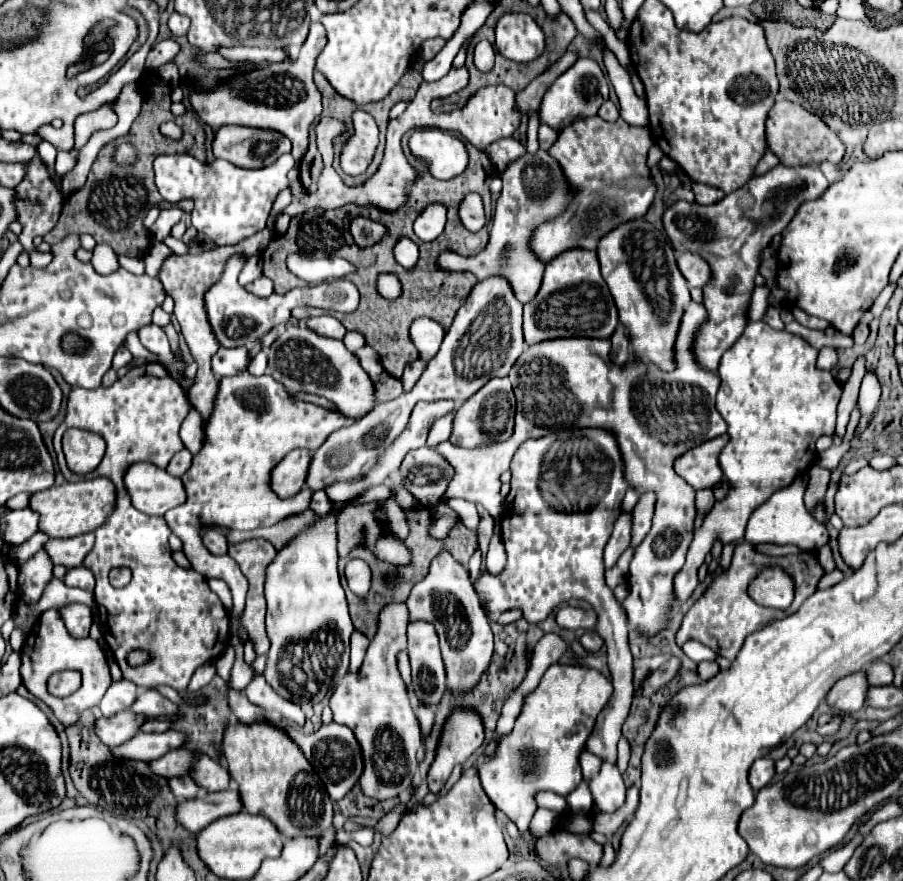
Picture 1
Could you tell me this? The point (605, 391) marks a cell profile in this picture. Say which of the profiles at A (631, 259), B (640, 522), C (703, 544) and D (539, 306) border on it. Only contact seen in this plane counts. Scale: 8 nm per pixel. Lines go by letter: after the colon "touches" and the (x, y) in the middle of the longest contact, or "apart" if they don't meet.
A: touches (672, 349)
B: touches (651, 518)
C: touches (681, 568)
D: touches (548, 338)

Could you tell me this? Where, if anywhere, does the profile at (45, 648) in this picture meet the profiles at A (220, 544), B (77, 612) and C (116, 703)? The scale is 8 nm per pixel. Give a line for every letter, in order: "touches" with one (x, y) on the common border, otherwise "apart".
A: apart
B: touches (67, 628)
C: touches (104, 694)

